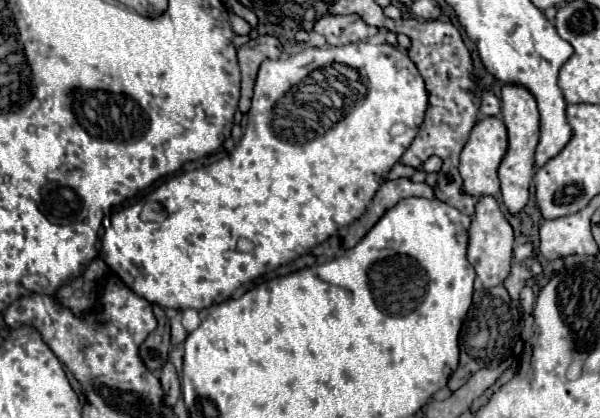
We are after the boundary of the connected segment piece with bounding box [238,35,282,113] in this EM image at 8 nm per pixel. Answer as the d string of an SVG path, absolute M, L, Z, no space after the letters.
M260 35L252 39L248 45L242 45L238 49L238 65L242 71L242 95L240 95L240 111L246 113L250 109L250 99L252 99L252 89L256 81L258 67L264 59L274 59L280 57L282 47L280 41L272 35Z

